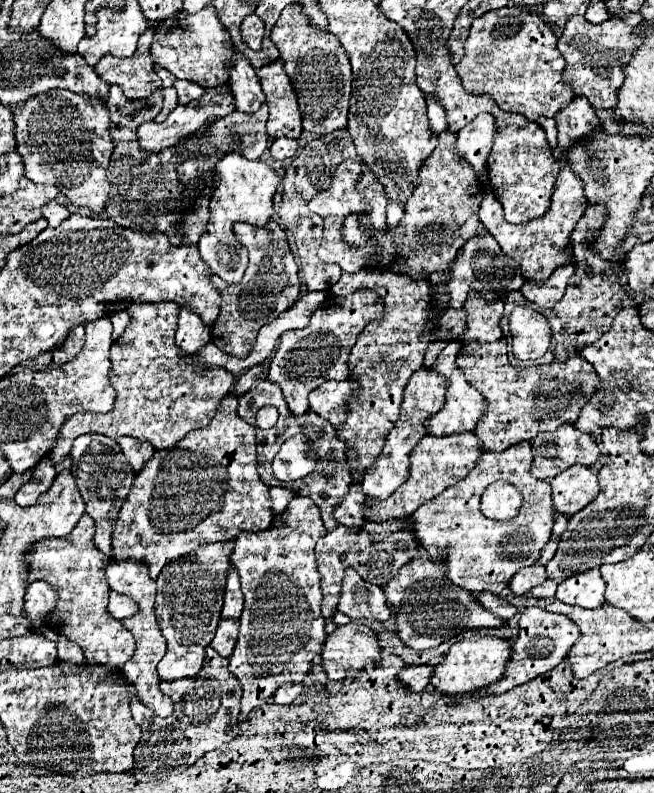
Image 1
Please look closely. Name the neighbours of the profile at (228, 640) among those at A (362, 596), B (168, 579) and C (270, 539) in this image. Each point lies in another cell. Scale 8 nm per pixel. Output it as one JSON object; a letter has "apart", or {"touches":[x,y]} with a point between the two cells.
{"A":"apart","B":{"touches":[215,632]},"C":{"touches":[237,639]}}

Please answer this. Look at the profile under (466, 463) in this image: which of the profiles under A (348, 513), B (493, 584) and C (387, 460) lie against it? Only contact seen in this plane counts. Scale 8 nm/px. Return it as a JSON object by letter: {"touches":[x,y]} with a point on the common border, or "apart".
{"A":{"touches":[362,509]},"B":{"touches":[448,487]},"C":{"touches":[408,475]}}

